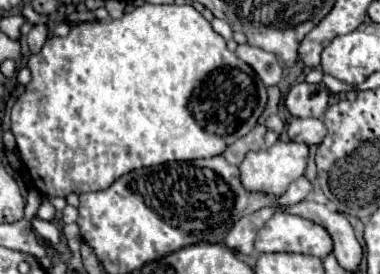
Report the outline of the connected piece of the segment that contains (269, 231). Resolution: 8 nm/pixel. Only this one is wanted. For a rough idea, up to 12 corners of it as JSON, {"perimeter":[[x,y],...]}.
{"perimeter":[[274,212],[258,230],[256,252],[332,252],[326,228]]}

